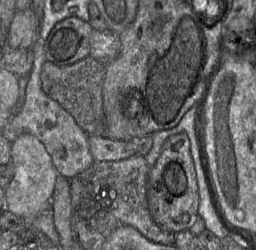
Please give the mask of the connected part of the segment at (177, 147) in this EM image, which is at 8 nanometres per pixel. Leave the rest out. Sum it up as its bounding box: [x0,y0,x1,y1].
[147,133,199,233]

